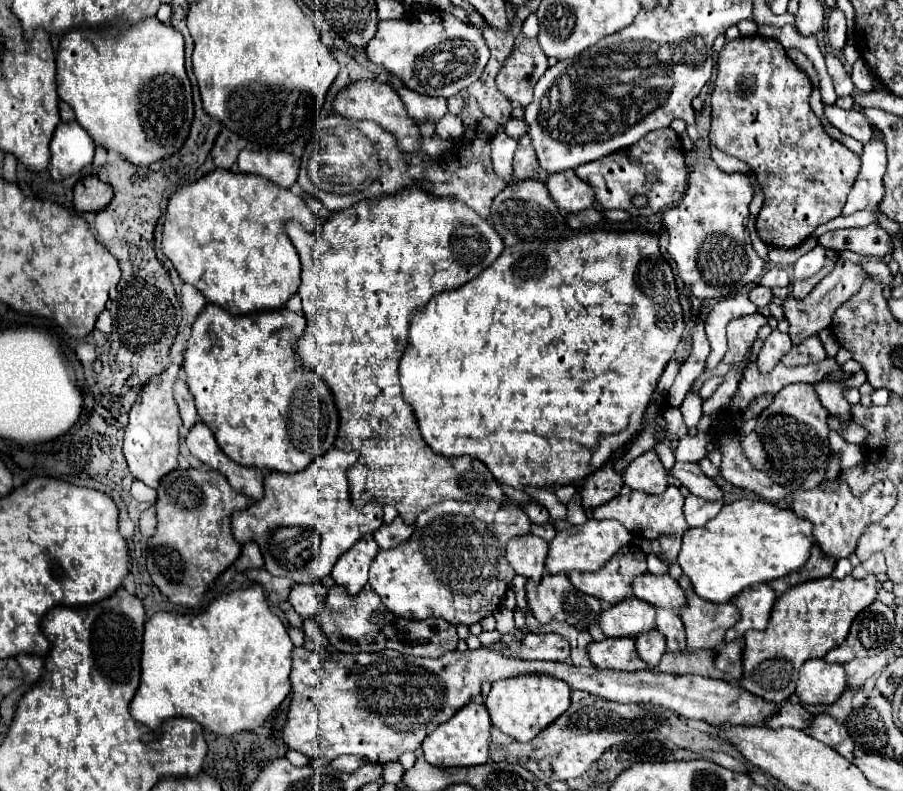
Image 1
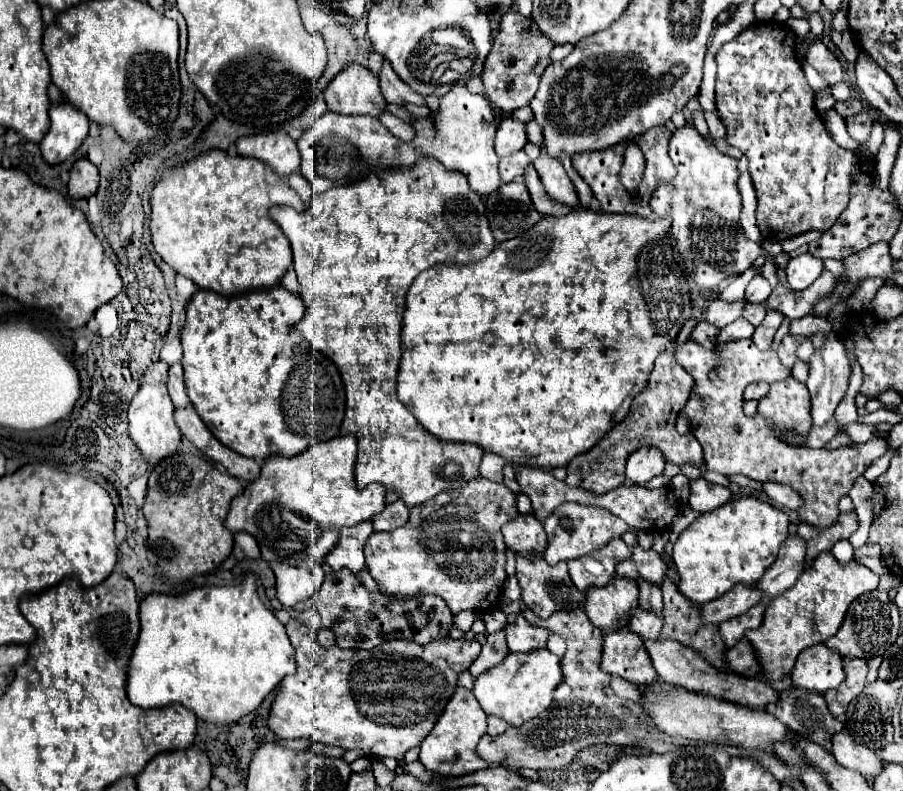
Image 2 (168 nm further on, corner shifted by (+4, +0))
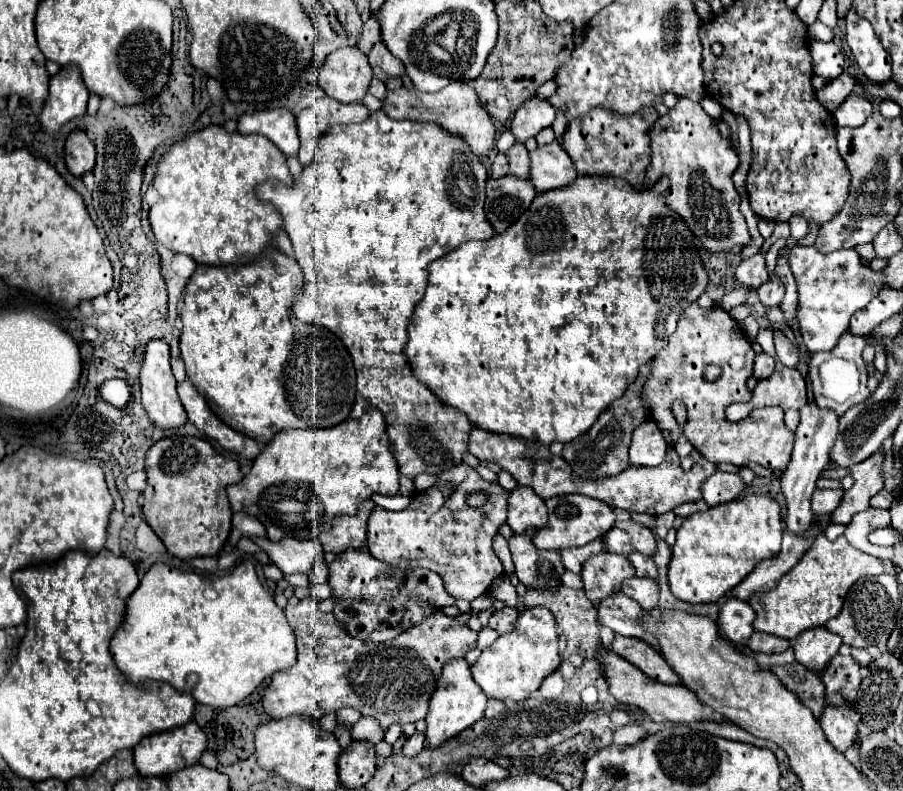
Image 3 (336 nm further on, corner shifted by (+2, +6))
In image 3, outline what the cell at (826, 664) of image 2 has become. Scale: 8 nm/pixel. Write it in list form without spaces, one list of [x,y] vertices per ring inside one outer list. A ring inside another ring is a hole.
[[[824,627],[808,629],[794,639],[794,657],[800,665],[820,675],[822,671],[828,669],[840,645],[842,645],[840,637],[828,633]]]

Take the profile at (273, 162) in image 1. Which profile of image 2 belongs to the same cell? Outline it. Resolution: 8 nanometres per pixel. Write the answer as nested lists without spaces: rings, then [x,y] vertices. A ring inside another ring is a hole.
[[[286,131],[246,135],[236,141],[236,147],[240,155],[268,163],[280,177],[288,177],[300,167],[300,153]]]

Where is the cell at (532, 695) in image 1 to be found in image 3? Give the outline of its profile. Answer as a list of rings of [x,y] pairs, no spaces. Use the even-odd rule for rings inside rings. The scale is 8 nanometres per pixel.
[[[532,607],[532,609],[524,609],[518,615],[518,625],[516,625],[516,629],[512,633],[500,635],[490,647],[486,647],[482,651],[478,661],[472,665],[472,677],[480,685],[480,689],[486,693],[486,697],[498,699],[498,701],[512,699],[514,703],[522,703],[534,691],[540,689],[542,681],[550,673],[554,673],[558,669],[558,665],[560,665],[560,655],[558,655],[558,633],[556,633],[554,615],[546,607]]]

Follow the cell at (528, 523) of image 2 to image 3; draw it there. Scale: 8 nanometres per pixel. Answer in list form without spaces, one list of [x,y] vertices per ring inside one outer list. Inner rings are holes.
[[[518,485],[508,497],[508,521],[514,533],[524,533],[528,529],[542,529],[548,523],[546,505],[532,489]]]

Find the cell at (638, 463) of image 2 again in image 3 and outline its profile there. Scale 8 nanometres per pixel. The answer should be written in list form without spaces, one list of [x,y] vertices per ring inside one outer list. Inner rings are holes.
[[[646,421],[632,435],[630,445],[630,463],[642,467],[658,467],[664,461],[666,443],[654,421]]]

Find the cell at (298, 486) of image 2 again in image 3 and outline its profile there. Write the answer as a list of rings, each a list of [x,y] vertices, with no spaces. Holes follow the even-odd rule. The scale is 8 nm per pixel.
[[[368,409],[360,419],[346,419],[330,429],[288,429],[280,431],[272,443],[256,457],[252,471],[236,485],[226,489],[230,507],[234,513],[254,515],[268,533],[270,541],[284,537],[294,539],[318,539],[332,529],[336,515],[356,515],[360,505],[372,495],[396,495],[398,493],[398,469],[396,459],[388,449],[386,421],[378,409]]]

